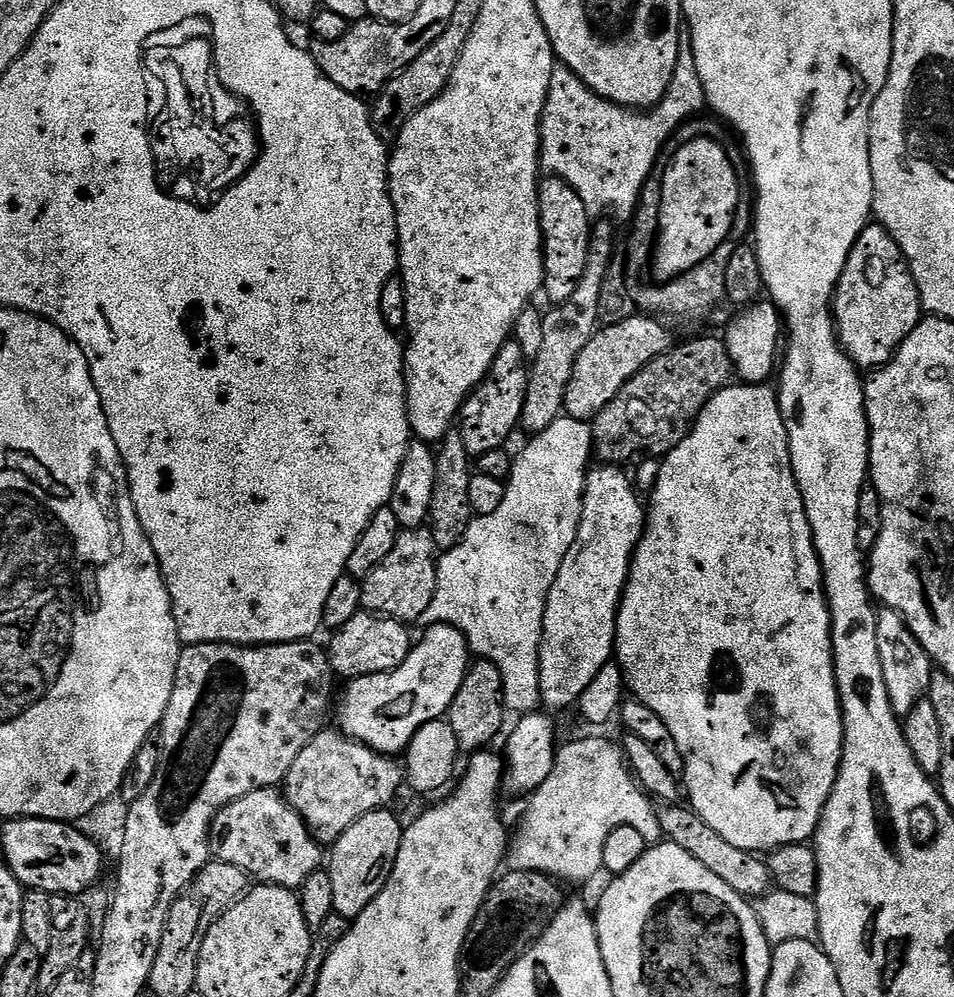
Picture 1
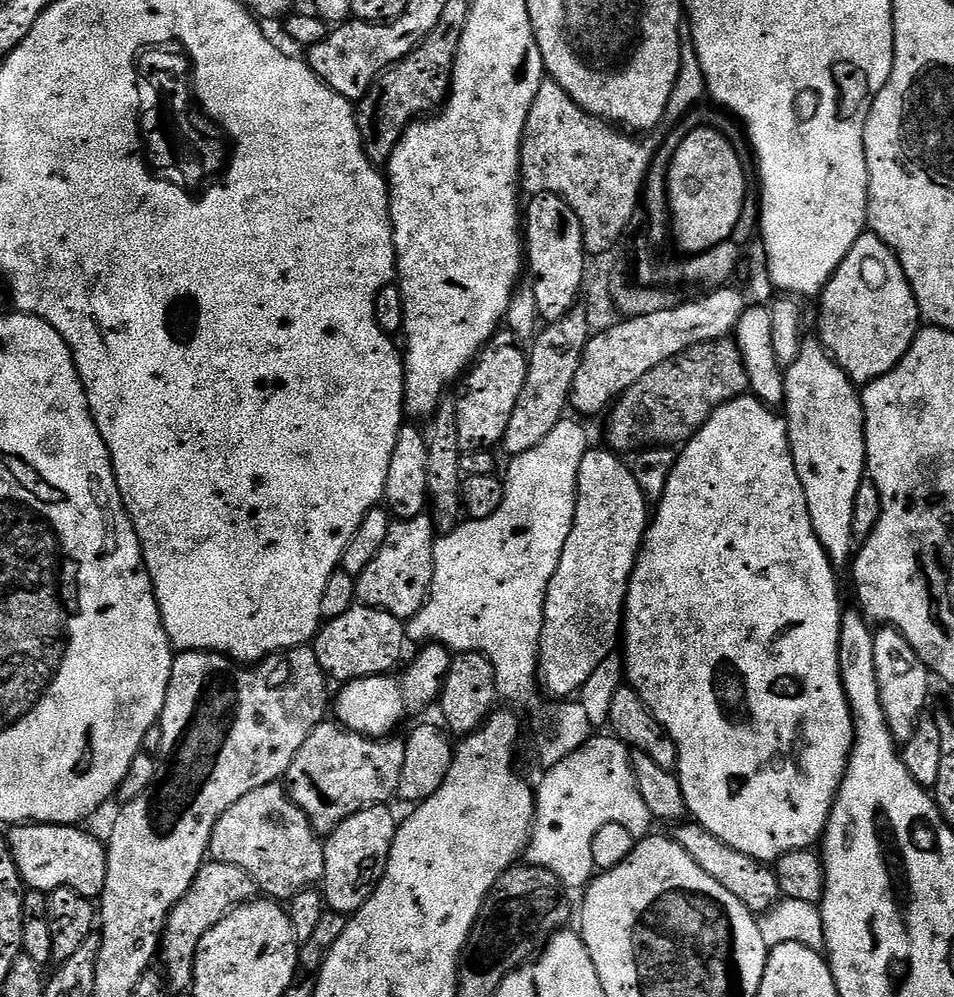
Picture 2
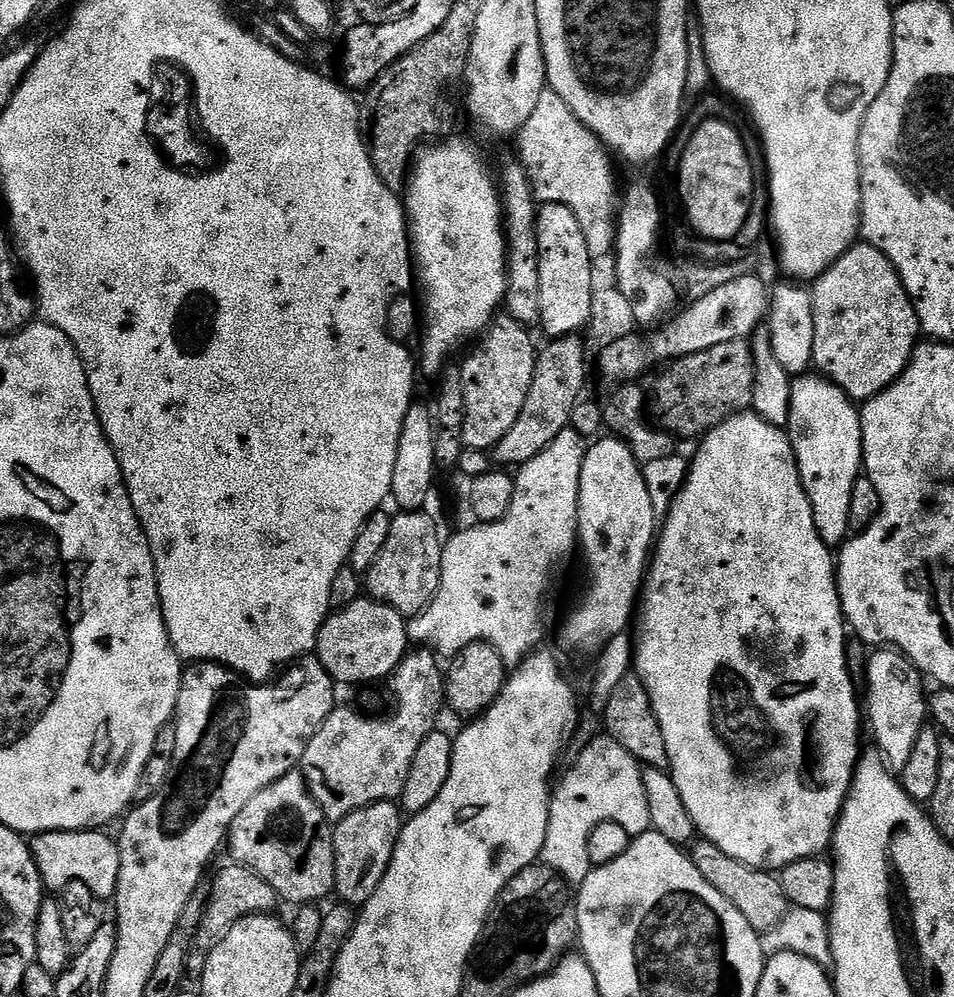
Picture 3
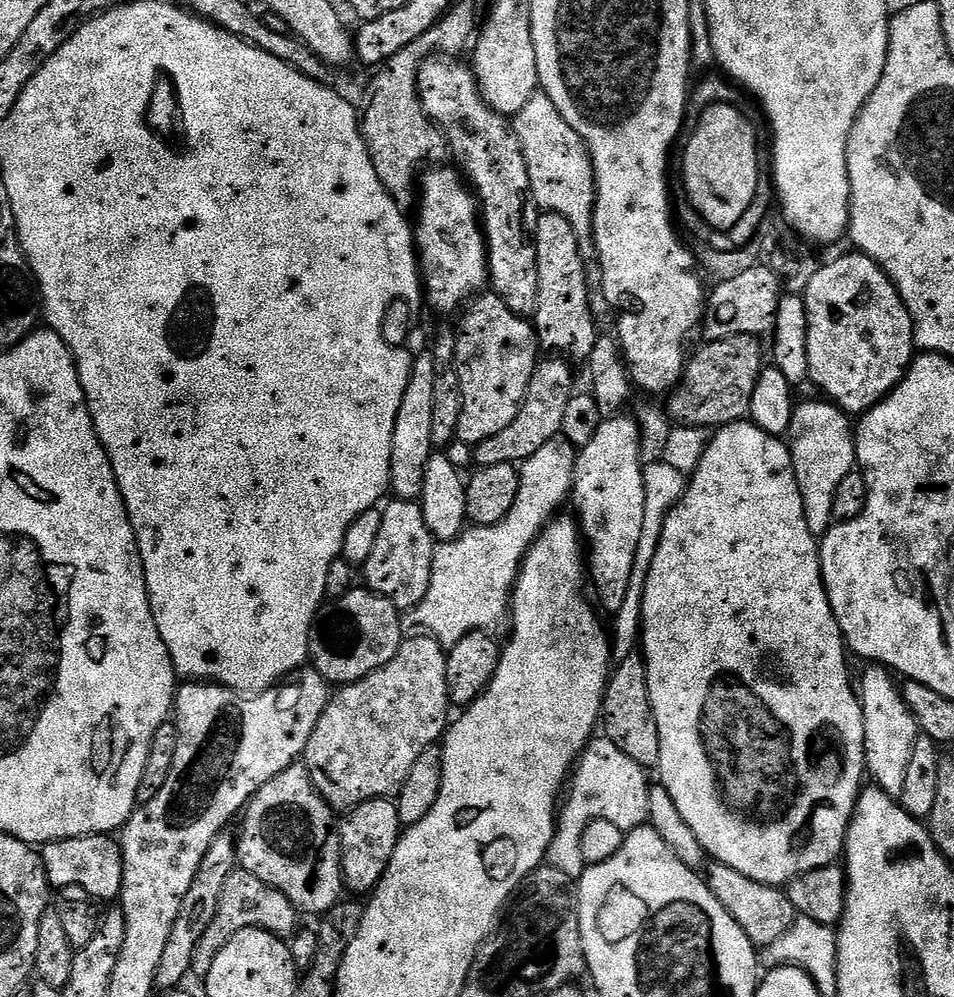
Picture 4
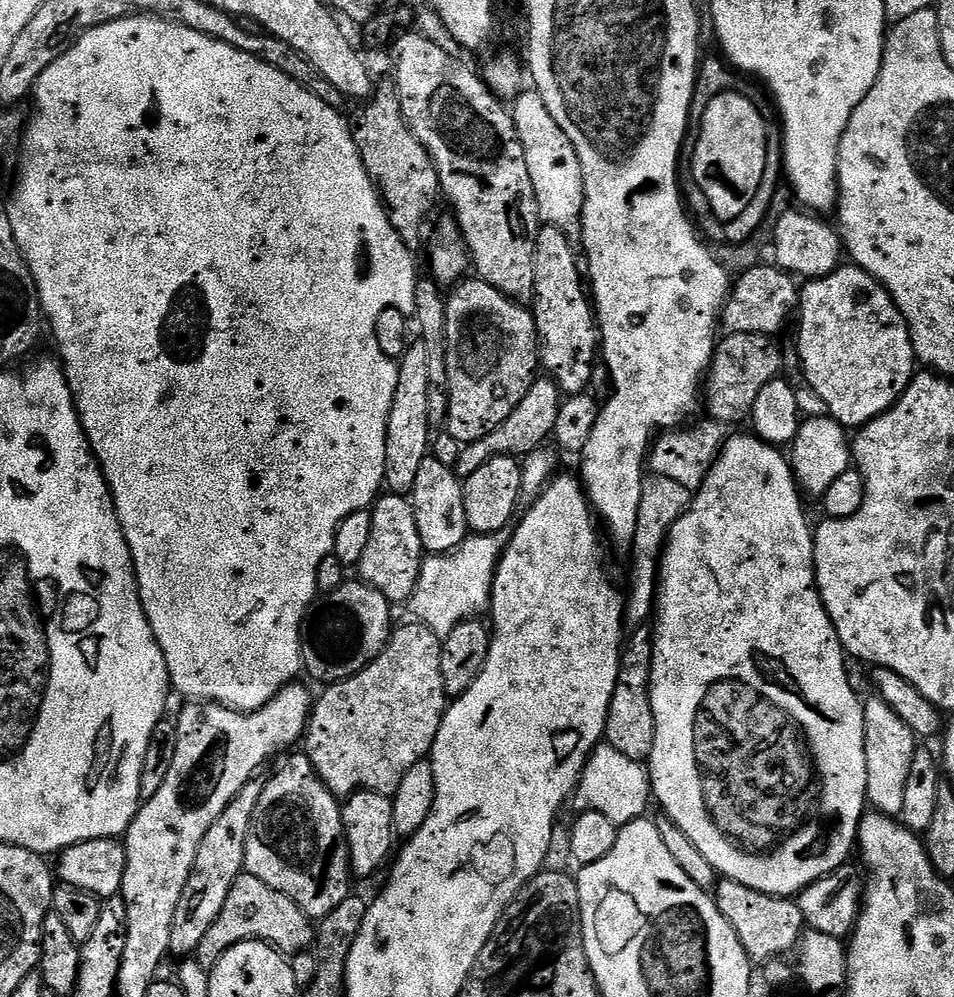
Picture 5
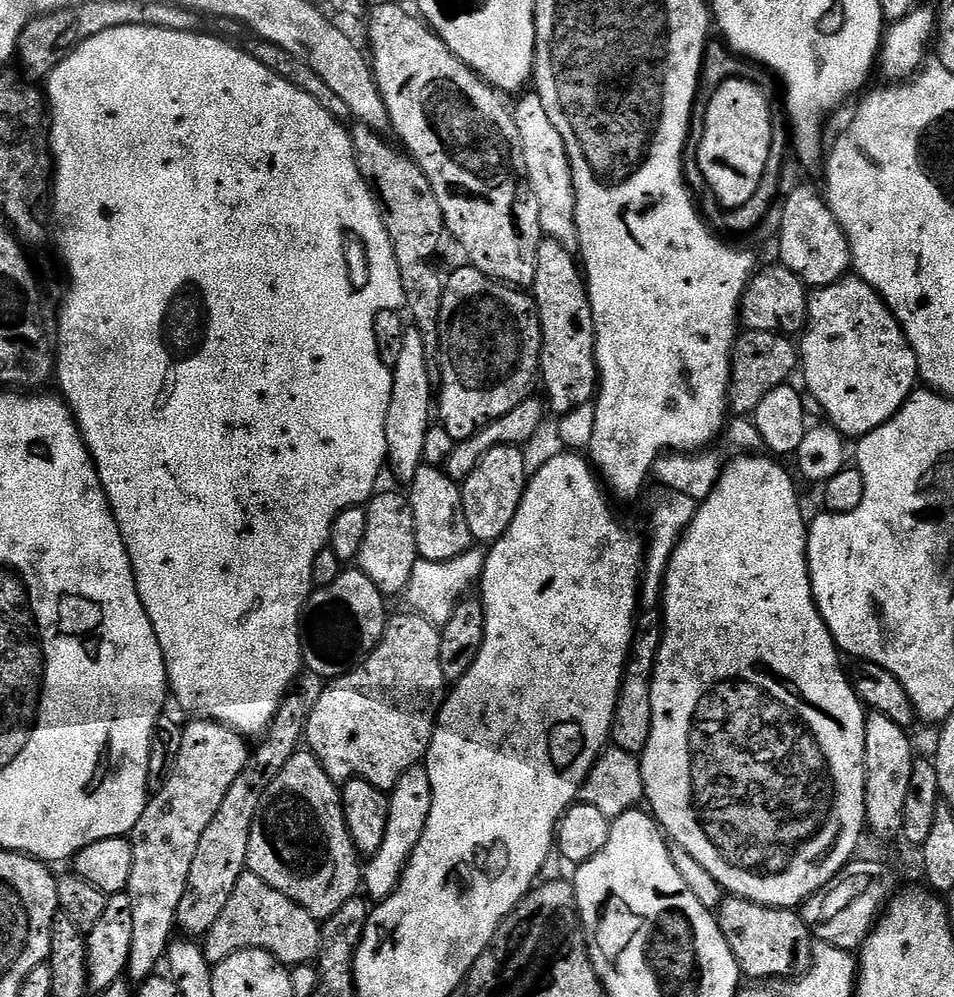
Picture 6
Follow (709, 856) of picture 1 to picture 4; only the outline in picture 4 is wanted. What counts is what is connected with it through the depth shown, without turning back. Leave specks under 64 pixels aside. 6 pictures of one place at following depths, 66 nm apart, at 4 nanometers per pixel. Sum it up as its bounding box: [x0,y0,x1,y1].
[706,863,797,949]

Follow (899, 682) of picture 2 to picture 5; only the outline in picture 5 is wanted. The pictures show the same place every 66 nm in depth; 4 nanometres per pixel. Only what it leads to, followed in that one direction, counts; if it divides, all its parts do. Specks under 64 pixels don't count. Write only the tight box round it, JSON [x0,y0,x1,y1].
[864,698,918,818]

